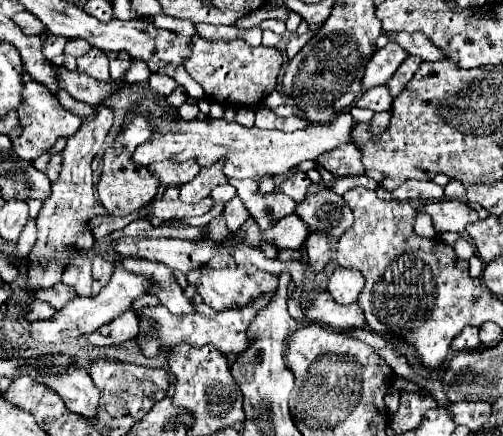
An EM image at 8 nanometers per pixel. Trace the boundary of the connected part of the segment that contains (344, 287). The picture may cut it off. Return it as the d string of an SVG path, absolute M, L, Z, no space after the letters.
M337 268L329 278L329 294L339 304L353 304L357 302L357 296L361 294L365 282L357 270L345 270Z

